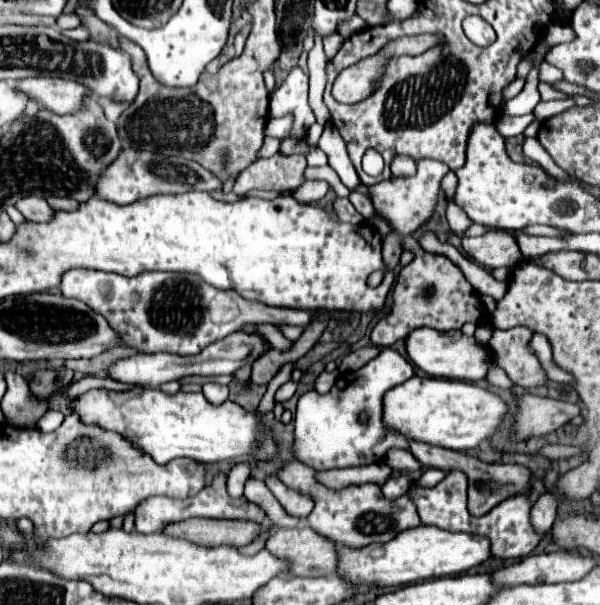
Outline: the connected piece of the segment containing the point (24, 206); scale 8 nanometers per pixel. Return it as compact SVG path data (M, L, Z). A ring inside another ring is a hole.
M21 199L21 203L17 203L17 209L31 223L49 223L55 213L45 199Z

